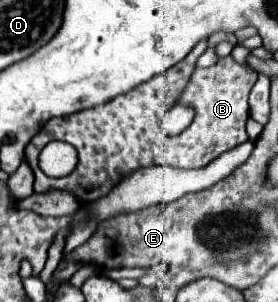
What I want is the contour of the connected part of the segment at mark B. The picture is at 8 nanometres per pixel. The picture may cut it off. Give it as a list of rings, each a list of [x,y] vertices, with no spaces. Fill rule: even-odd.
[[[201,40],[201,44],[197,44],[179,64],[171,66],[159,76],[153,76],[149,82],[143,82],[127,94],[121,94],[105,104],[81,110],[77,114],[49,120],[25,148],[25,160],[35,174],[35,192],[41,194],[49,190],[67,190],[81,204],[95,202],[137,168],[147,168],[155,164],[173,168],[203,168],[219,154],[249,140],[245,132],[245,122],[249,116],[247,98],[253,84],[257,82],[257,72],[249,66],[237,64],[231,56],[219,58],[219,62],[211,68],[199,68],[199,106],[187,130],[183,130],[179,136],[169,138],[157,128],[161,116],[175,104],[177,96],[183,92],[195,68],[195,62],[205,52],[205,48],[207,42]],[[85,111],[89,117],[85,117]],[[53,138],[69,142],[77,148],[79,164],[69,176],[49,178],[39,169],[37,158],[43,146],[49,144]]]

